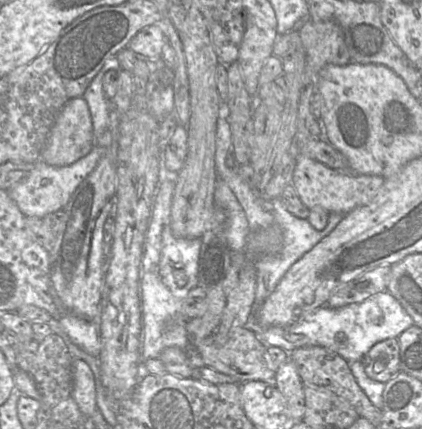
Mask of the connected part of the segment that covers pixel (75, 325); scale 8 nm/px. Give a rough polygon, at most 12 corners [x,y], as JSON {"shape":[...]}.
{"shape":[[74,314],[51,315],[53,332],[98,357],[98,326]]}

